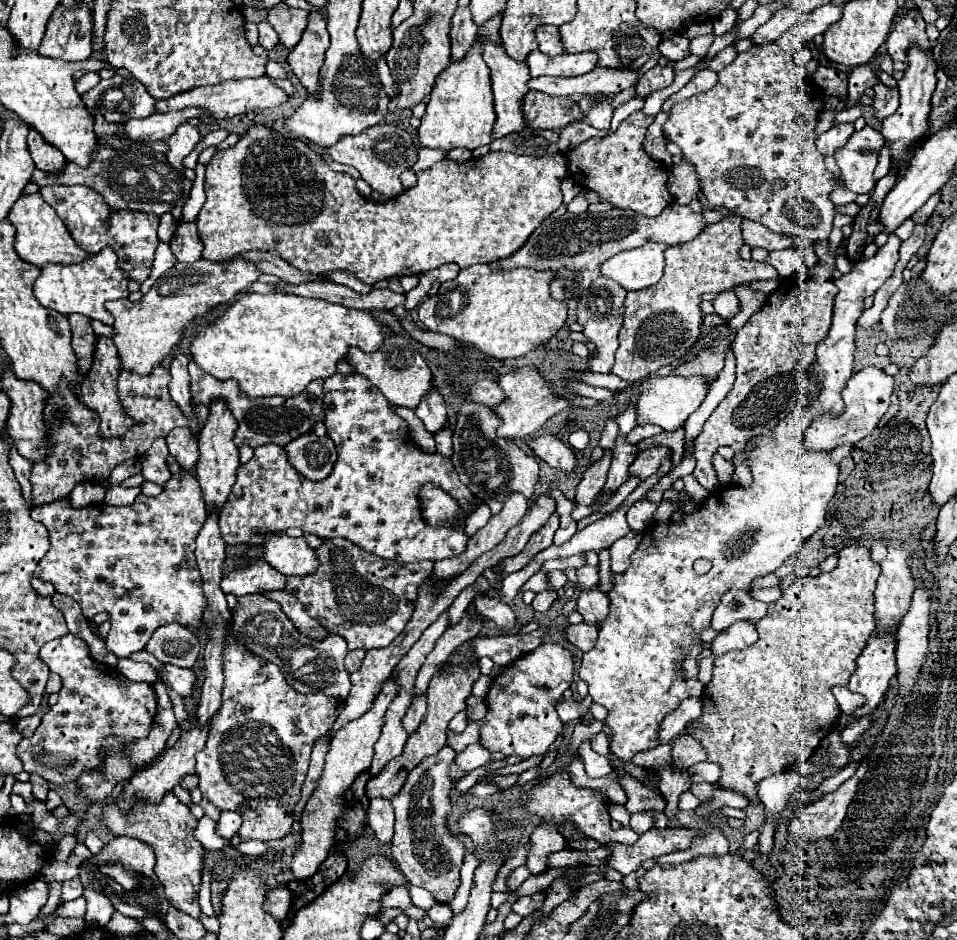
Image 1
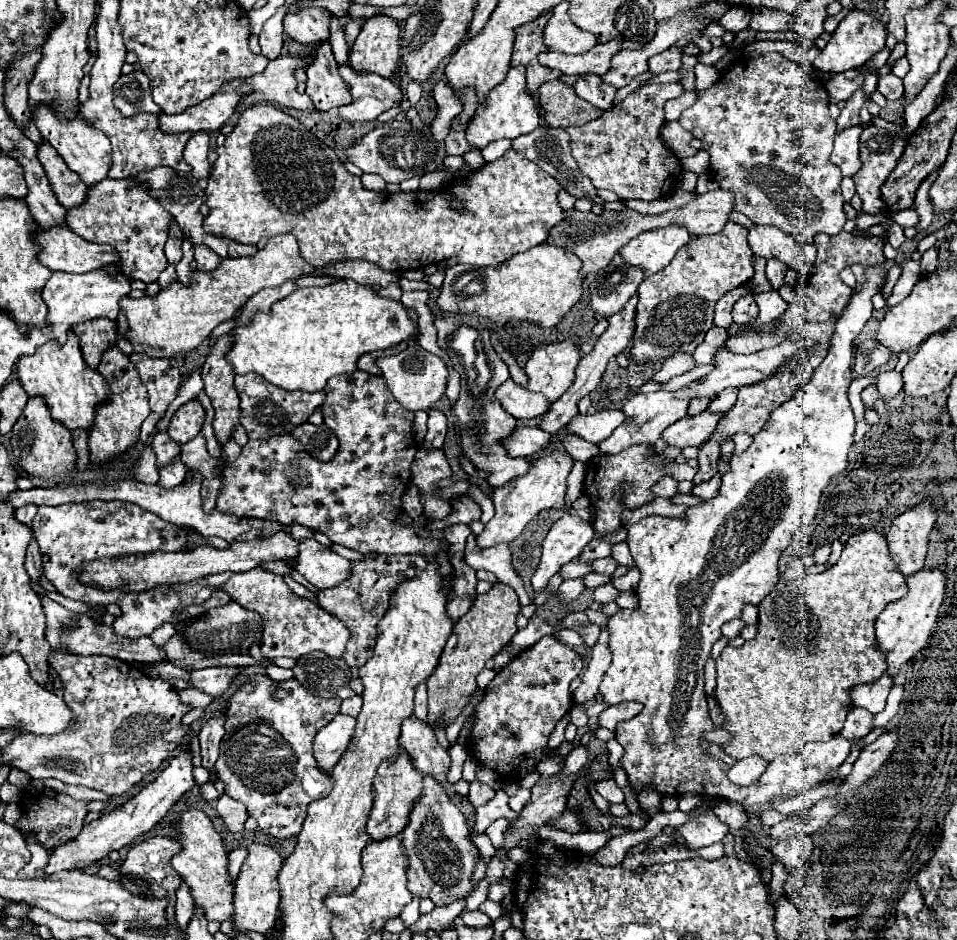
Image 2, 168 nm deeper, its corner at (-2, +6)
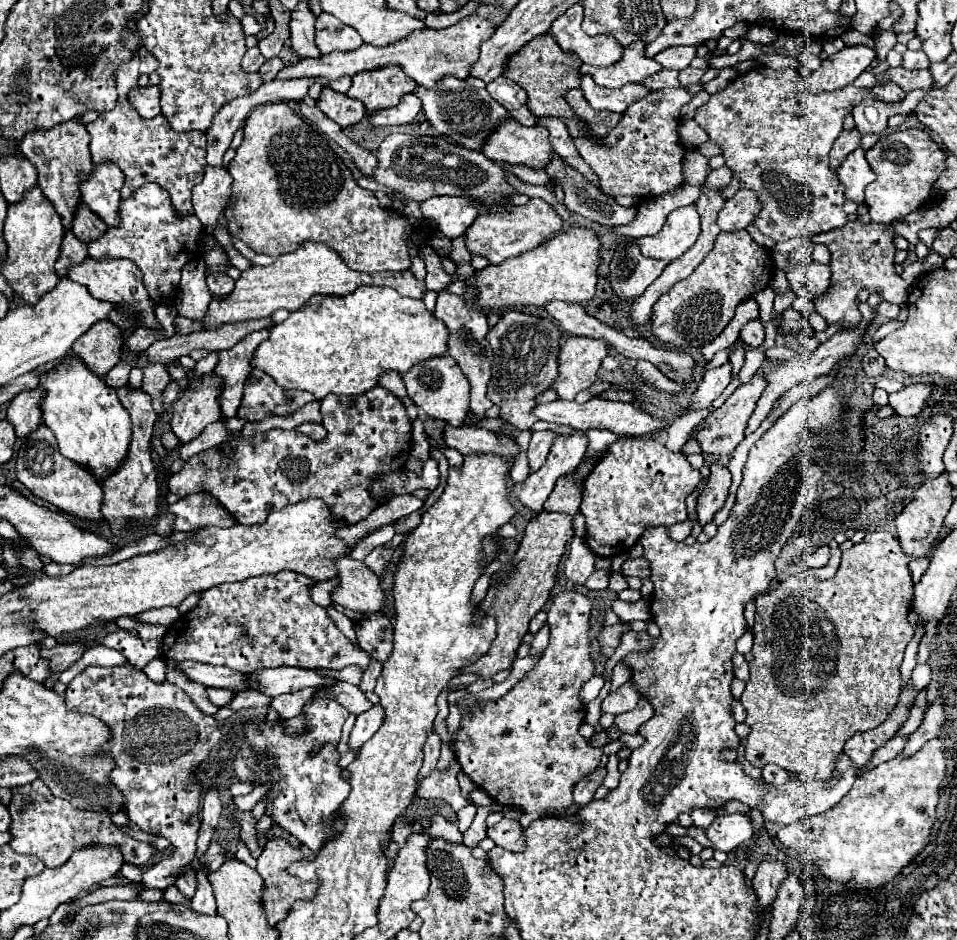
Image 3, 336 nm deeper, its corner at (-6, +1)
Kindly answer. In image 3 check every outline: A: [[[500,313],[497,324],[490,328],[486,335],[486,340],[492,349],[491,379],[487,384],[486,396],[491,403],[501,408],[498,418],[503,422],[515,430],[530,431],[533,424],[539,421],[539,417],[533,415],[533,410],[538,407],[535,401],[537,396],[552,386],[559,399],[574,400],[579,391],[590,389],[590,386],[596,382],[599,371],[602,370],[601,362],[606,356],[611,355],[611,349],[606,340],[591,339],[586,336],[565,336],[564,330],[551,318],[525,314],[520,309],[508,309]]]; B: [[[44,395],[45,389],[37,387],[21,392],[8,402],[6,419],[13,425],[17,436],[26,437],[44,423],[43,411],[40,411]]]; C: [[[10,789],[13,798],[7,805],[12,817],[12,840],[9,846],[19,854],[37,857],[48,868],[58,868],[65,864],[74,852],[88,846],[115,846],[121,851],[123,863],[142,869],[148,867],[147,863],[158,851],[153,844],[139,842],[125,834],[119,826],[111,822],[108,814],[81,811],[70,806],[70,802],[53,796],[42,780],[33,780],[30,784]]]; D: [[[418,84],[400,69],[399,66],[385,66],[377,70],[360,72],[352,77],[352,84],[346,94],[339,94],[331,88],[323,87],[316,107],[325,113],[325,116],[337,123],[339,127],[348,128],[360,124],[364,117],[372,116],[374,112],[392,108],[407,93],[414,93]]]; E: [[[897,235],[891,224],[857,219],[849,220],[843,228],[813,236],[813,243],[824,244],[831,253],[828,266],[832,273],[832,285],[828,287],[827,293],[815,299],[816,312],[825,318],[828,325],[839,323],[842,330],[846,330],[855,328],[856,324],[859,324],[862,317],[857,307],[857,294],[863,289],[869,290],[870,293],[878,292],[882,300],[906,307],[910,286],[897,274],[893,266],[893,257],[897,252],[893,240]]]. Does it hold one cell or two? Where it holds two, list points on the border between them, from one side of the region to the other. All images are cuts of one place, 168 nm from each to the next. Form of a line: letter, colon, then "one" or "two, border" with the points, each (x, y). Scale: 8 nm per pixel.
A: two, border (565, 337), (559, 343), (557, 376), (552, 385)
B: one
C: one
D: two, border (346, 95), (357, 99), (362, 104), (366, 116)
E: one

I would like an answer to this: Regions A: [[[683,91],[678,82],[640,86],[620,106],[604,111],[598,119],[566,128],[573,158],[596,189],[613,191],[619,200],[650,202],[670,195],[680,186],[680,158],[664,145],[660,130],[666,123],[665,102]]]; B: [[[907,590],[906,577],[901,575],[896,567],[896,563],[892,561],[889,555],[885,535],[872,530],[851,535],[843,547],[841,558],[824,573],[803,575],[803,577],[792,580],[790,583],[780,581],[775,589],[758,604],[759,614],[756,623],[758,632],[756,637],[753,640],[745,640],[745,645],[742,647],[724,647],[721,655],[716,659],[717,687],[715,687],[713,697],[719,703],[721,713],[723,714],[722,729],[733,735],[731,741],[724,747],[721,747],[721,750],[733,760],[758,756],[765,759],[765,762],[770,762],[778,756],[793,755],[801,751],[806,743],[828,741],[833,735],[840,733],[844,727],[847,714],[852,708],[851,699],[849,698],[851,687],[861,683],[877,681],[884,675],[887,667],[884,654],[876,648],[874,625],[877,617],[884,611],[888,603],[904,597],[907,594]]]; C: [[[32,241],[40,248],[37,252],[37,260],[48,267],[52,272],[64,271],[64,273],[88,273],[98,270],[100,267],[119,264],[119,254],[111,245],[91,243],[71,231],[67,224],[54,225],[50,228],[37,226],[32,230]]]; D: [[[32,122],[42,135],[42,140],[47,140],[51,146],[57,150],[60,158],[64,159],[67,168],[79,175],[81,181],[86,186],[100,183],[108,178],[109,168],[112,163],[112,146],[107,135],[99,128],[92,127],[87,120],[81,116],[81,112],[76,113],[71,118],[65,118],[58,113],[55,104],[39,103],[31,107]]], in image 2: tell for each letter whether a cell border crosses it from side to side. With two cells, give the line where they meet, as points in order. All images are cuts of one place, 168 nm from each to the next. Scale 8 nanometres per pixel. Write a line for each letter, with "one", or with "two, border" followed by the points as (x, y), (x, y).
A: one
B: one
C: one
D: one

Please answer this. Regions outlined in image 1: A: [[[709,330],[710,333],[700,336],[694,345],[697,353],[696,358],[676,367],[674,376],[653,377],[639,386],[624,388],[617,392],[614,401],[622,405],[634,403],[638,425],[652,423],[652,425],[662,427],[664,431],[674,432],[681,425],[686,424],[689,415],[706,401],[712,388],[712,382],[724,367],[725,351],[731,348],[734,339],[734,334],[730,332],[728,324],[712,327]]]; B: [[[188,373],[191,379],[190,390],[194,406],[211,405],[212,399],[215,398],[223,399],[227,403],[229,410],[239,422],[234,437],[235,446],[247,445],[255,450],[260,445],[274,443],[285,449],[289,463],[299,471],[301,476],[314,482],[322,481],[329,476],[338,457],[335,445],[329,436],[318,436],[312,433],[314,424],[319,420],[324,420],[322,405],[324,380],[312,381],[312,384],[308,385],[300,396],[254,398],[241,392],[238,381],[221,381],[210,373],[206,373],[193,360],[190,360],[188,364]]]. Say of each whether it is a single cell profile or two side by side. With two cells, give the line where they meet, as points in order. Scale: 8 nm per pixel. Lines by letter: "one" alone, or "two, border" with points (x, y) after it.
A: two, border (675, 375), (703, 374), (713, 380)
B: two, border (311, 432), (304, 432), (290, 440), (283, 447)

